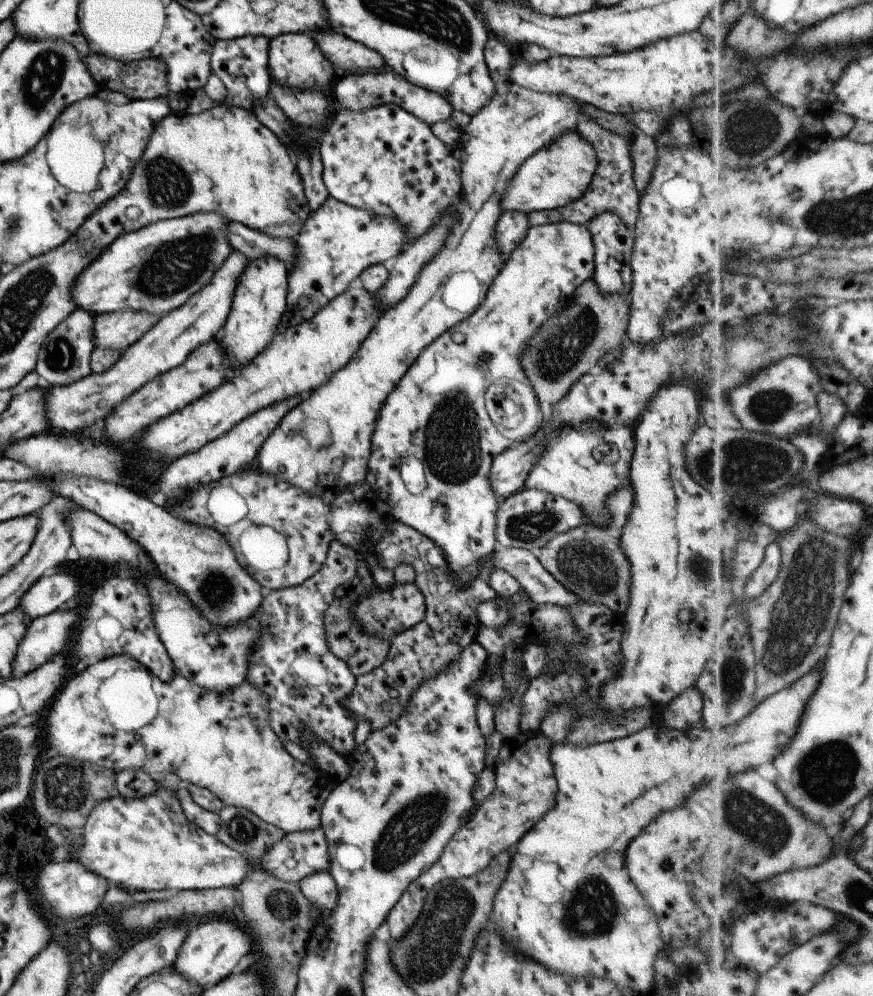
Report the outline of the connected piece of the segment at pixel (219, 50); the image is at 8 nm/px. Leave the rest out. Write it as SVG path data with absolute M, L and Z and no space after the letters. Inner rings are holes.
M246 35L235 39L217 39L213 44L211 72L218 76L226 87L223 103L228 106L251 110L256 102L270 95L271 76L268 66L270 39L262 35Z

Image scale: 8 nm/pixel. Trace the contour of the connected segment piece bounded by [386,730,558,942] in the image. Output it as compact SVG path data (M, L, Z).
M540 730L518 733L504 740L495 762L496 786L486 800L476 806L472 815L454 833L440 858L418 880L404 891L386 918L391 941L398 942L414 926L426 897L433 886L442 880L475 876L484 870L500 852L509 850L536 824L536 820L556 804L556 778L548 760L548 750L554 740Z

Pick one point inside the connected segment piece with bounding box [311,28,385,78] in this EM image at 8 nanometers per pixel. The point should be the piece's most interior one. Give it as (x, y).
(343, 53)

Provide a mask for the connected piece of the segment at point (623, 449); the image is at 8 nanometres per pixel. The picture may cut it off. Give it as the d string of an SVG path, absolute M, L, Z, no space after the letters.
M588 420L580 426L566 426L560 430L552 430L546 434L544 440L544 452L540 454L538 462L534 464L530 476L526 478L524 489L540 489L554 496L562 496L570 502L576 502L588 516L590 526L606 527L606 500L620 488L630 486L630 468L632 456L634 454L634 437L628 428L624 426L618 428L606 428L596 420Z

